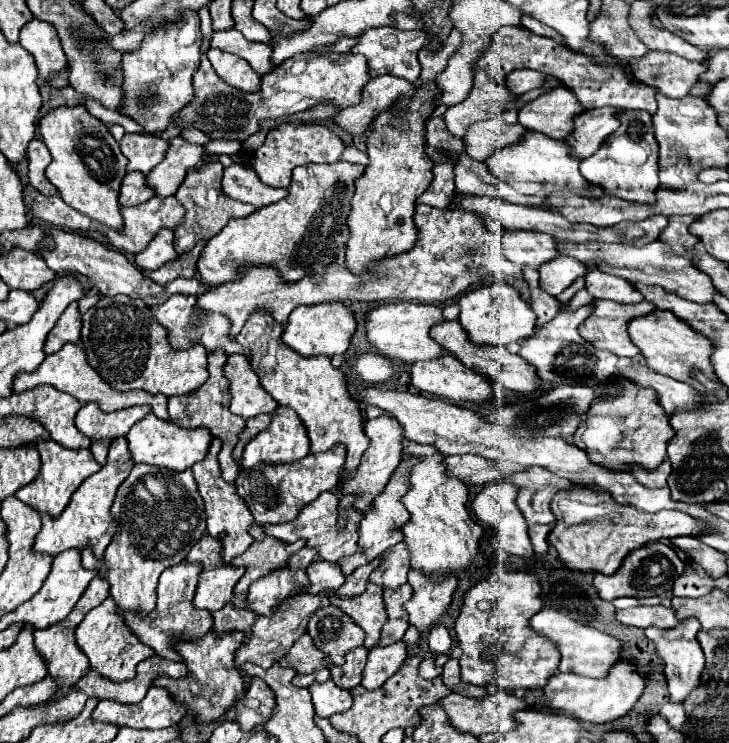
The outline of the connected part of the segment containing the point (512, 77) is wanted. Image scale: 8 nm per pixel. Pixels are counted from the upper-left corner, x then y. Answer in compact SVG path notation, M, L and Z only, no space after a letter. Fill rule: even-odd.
M520 69L520 71L512 71L506 77L506 85L508 91L512 91L514 95L522 95L526 91L532 89L540 89L546 83L546 75L540 71L532 71L532 69Z

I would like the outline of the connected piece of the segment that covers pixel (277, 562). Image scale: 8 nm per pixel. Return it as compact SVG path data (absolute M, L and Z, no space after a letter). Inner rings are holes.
M256 523L250 527L250 535L254 537L254 543L248 547L248 551L244 551L240 557L236 557L232 561L232 565L244 565L246 567L246 573L242 575L242 579L234 587L236 595L246 595L248 587L256 579L268 575L268 571L276 571L280 567L288 567L290 557L300 547L304 547L304 541L282 543L278 539L272 539Z

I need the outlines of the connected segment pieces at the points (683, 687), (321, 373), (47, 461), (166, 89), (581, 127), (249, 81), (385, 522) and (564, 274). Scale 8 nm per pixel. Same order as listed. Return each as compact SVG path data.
M686 619L672 629L648 627L644 631L646 637L656 645L658 657L664 659L664 677L666 677L668 691L670 691L670 703L684 703L686 697L700 685L700 675L704 669L704 653L696 639L698 631L700 631L698 619Z
M258 311L250 315L235 339L242 347L246 347L250 367L256 371L262 387L272 395L272 399L276 399L280 407L294 409L302 419L310 437L310 453L324 453L336 445L346 447L348 455L342 479L348 479L356 473L356 467L368 449L360 407L354 399L350 399L344 375L330 365L328 357L302 357L282 343L280 333L282 325L278 325L266 311Z
M38 441L36 449L40 453L42 459L42 469L40 469L40 477L36 479L36 483L30 483L28 487L22 487L20 491L16 491L16 497L30 505L34 511L38 511L40 515L52 515L58 517L64 507L70 503L74 491L80 487L80 483L84 479L88 479L90 475L94 475L96 471L100 471L100 463L96 463L96 459L92 457L92 453L88 449L76 451L76 449L68 449L62 447L56 441Z
M196 11L184 13L180 23L160 27L152 35L148 35L140 51L122 57L120 69L124 73L124 83L122 105L118 111L136 121L146 135L176 127L176 115L194 99L192 75L200 65L200 45L202 33Z
M602 107L602 109L590 109L574 119L574 131L564 139L568 147L572 147L572 157L586 159L602 145L606 137L610 137L618 129L616 113L620 109L614 107Z
M208 49L206 55L218 77L228 85L248 93L260 89L262 77L252 69L248 61L220 49Z
M420 459L402 461L402 463L396 467L396 471L392 473L392 477L390 477L386 489L372 501L370 509L364 511L364 517L362 517L362 521L360 521L360 531L358 531L358 533L360 533L358 545L360 545L360 549L362 549L362 557L358 557L358 553L356 553L356 555L352 555L352 557L340 559L338 565L342 567L342 573L344 573L344 575L350 575L356 567L370 563L374 557L378 557L380 553L388 551L390 547L394 547L396 543L402 541L400 527L408 521L408 509L400 503L400 499L402 499L404 491L408 491L408 471L412 471L414 463L420 463Z
M558 255L556 259L552 259L552 263L544 263L544 267L538 269L540 289L556 297L578 275L586 275L588 269L590 267L584 267L584 263L576 263L576 259L568 259L568 255Z

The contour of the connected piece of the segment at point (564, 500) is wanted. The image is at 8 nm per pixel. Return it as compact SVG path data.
M584 487L560 491L552 505L558 523L550 531L548 543L558 551L558 559L564 569L580 573L614 575L628 553L650 541L672 539L678 535L700 535L708 529L704 521L698 521L680 511L644 513L634 507L616 507L608 495L598 497L598 493L594 495Z

